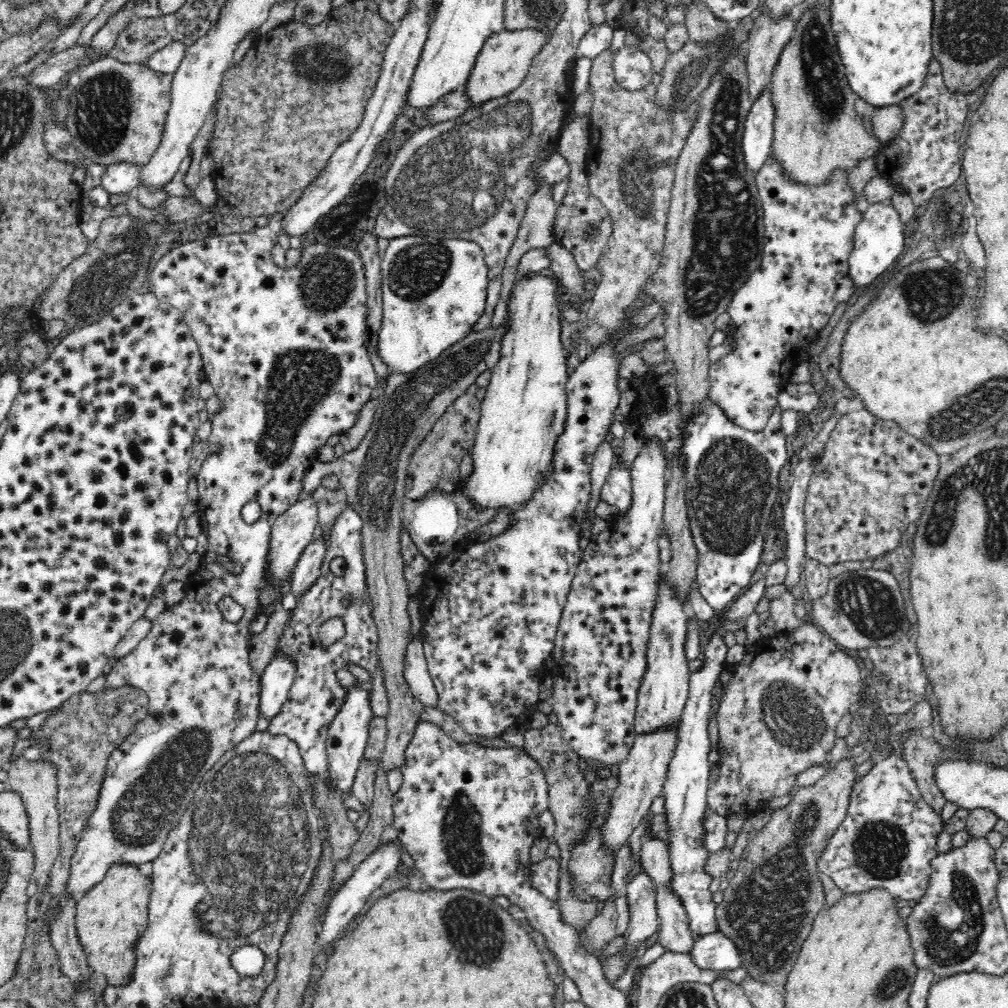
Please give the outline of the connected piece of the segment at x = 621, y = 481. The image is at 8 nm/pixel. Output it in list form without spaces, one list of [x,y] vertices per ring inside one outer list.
[[[611,469],[601,489],[601,500],[616,506],[621,514],[632,506],[633,488],[629,469]]]

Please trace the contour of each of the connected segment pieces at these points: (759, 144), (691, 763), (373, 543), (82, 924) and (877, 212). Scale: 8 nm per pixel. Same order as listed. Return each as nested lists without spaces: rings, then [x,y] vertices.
[[[771,87],[763,91],[758,98],[752,101],[748,116],[744,121],[744,132],[741,138],[742,150],[745,164],[754,174],[768,158],[770,148],[773,148],[776,114],[773,96]]]
[[[714,632],[705,644],[702,666],[690,675],[689,694],[681,714],[679,741],[675,755],[669,762],[667,778],[661,790],[664,792],[666,824],[668,824],[667,832],[670,840],[668,859],[670,859],[672,878],[668,882],[668,887],[681,901],[688,915],[691,932],[700,937],[719,931],[716,920],[717,905],[712,902],[713,893],[708,889],[714,876],[705,869],[710,852],[704,845],[706,831],[703,824],[709,809],[707,790],[712,770],[708,756],[712,749],[708,737],[708,723],[715,708],[716,686],[720,673],[727,667],[724,665],[727,649],[723,634]]]
[[[502,325],[495,329],[489,327],[481,332],[469,332],[465,338],[458,340],[452,346],[448,346],[449,348],[444,350],[440,356],[420,366],[420,369],[415,372],[388,372],[386,389],[383,396],[379,397],[379,403],[373,416],[374,421],[370,430],[368,430],[368,434],[366,434],[366,438],[360,442],[355,450],[335,458],[332,462],[323,463],[314,460],[310,464],[310,468],[302,476],[303,490],[307,493],[313,493],[320,485],[323,477],[331,473],[336,475],[341,486],[345,488],[347,502],[359,511],[364,521],[361,535],[363,538],[365,577],[369,598],[371,598],[371,615],[376,623],[379,636],[377,644],[379,648],[379,664],[381,664],[388,699],[388,712],[384,716],[387,726],[387,738],[380,758],[386,772],[391,771],[393,768],[401,768],[402,762],[404,762],[404,750],[406,750],[408,742],[412,739],[416,726],[420,723],[420,712],[424,708],[421,701],[412,694],[404,678],[404,654],[406,654],[406,646],[412,639],[410,632],[411,621],[410,615],[408,615],[408,601],[411,595],[408,592],[406,579],[404,579],[404,561],[402,561],[402,555],[400,555],[400,526],[402,524],[401,514],[403,511],[403,500],[405,499],[405,480],[410,457],[414,449],[424,442],[426,436],[432,432],[432,428],[436,426],[436,422],[446,412],[450,402],[456,400],[470,384],[474,384],[481,373],[491,370],[498,363],[501,348],[500,340],[506,330],[507,326]]]
[[[112,865],[104,880],[77,901],[76,937],[86,953],[90,970],[104,974],[110,986],[132,982],[137,961],[135,948],[148,924],[151,886],[151,877],[142,875],[136,865]]]
[[[889,200],[874,202],[864,212],[853,236],[853,249],[849,256],[849,275],[856,288],[866,288],[866,286],[870,285],[878,276],[882,275],[886,268],[890,268],[896,262],[896,258],[900,256],[904,248],[906,248],[904,247],[904,224],[900,221],[900,214],[892,207]]]

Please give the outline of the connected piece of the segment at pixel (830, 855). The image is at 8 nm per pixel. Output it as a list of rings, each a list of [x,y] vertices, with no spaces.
[[[899,754],[890,755],[887,758],[883,758],[881,761],[872,766],[872,769],[866,776],[859,779],[853,784],[851,794],[849,795],[849,804],[847,813],[844,816],[844,820],[840,822],[840,826],[836,828],[836,831],[827,837],[825,848],[818,858],[818,870],[824,872],[826,876],[830,876],[834,880],[834,884],[839,886],[840,890],[844,894],[856,894],[863,893],[867,890],[883,888],[890,893],[896,900],[919,900],[924,896],[926,888],[928,887],[928,878],[932,874],[932,865],[930,860],[936,856],[936,843],[939,835],[944,830],[945,823],[942,821],[942,817],[936,814],[935,811],[923,800],[920,790],[917,787],[916,780],[913,778],[910,768],[907,766],[907,762]]]

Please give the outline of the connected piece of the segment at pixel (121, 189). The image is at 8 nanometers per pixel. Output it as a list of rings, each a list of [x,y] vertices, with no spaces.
[[[114,162],[107,165],[102,175],[101,185],[112,196],[128,194],[134,188],[140,187],[142,165],[131,162]]]

